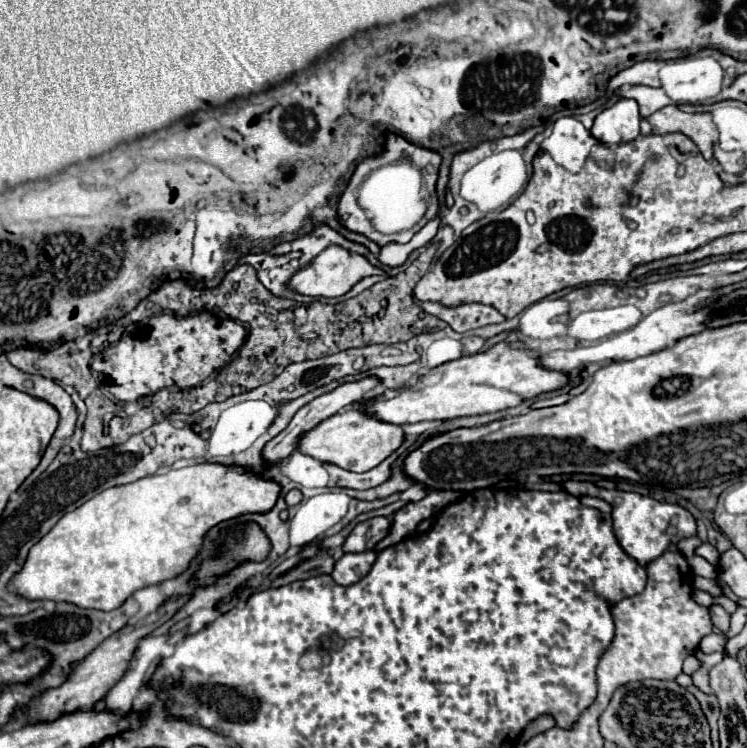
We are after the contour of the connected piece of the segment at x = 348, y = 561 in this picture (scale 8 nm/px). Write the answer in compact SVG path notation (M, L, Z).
M367 550L367 552L345 552L337 562L335 562L335 568L331 572L333 580L341 586L351 586L355 584L357 580L361 580L363 576L367 576L367 572L371 570L373 562L375 562L377 554L373 550Z

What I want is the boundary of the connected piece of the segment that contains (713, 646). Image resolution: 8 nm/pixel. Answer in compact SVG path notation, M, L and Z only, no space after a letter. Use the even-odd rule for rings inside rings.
M709 634L701 640L699 648L703 652L721 652L721 654L725 654L725 638L719 636L719 634Z

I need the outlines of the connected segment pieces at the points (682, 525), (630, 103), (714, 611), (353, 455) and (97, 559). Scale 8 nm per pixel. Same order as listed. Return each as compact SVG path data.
M567 482L567 490L577 498L587 494L587 496L603 498L607 504L611 504L615 536L617 536L621 548L625 548L625 552L629 552L629 556L633 556L641 566L645 566L649 560L655 560L657 556L661 556L661 552L665 552L669 544L677 544L681 538L695 534L695 518L679 504L659 502L655 498L641 496L635 492L605 490L605 488L593 486L591 482Z
M619 98L611 108L605 108L593 122L591 134L605 144L623 144L639 136L639 106L635 100Z
M719 604L709 606L709 614L711 614L711 622L717 630L721 630L721 632L729 630L729 614Z
M349 410L349 412L333 414L323 422L319 422L313 430L301 434L297 450L319 462L335 464L351 472L367 472L375 468L379 462L383 462L393 450L397 450L401 442L403 442L401 426L381 424L381 420L373 420L371 416L365 416L365 412Z
M193 464L187 468L169 468L165 474L145 476L131 484L109 488L83 506L67 512L27 554L19 572L11 578L11 588L27 600L71 602L79 608L113 610L123 604L135 590L159 584L187 570L203 544L205 532L229 518L247 512L267 512L275 506L279 484L249 474L239 466Z

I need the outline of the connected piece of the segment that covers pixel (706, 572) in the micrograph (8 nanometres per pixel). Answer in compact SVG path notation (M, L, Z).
M693 556L689 560L689 566L691 570L695 572L695 576L702 576L709 579L716 579L718 575L717 568L713 564L709 564L705 558L701 556Z

